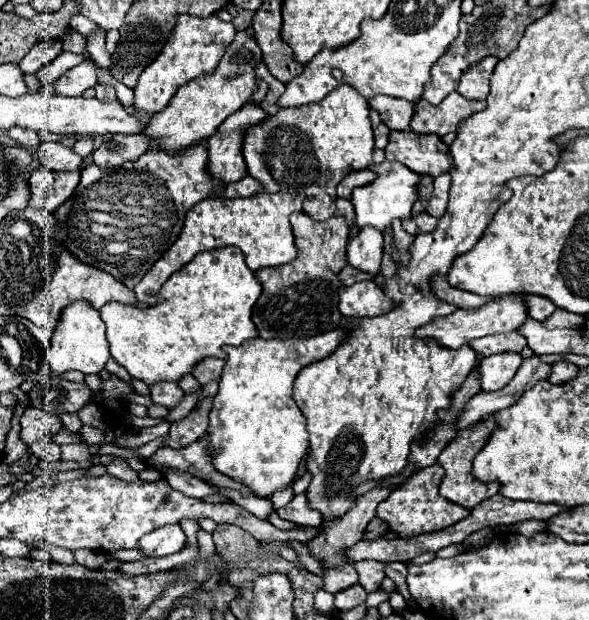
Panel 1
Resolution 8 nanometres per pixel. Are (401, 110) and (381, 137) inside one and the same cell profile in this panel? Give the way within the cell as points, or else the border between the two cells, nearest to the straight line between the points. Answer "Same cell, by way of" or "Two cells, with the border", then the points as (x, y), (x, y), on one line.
Two cells, with the border (370, 109), (374, 109), (379, 113), (383, 123), (387, 124), (390, 130)

